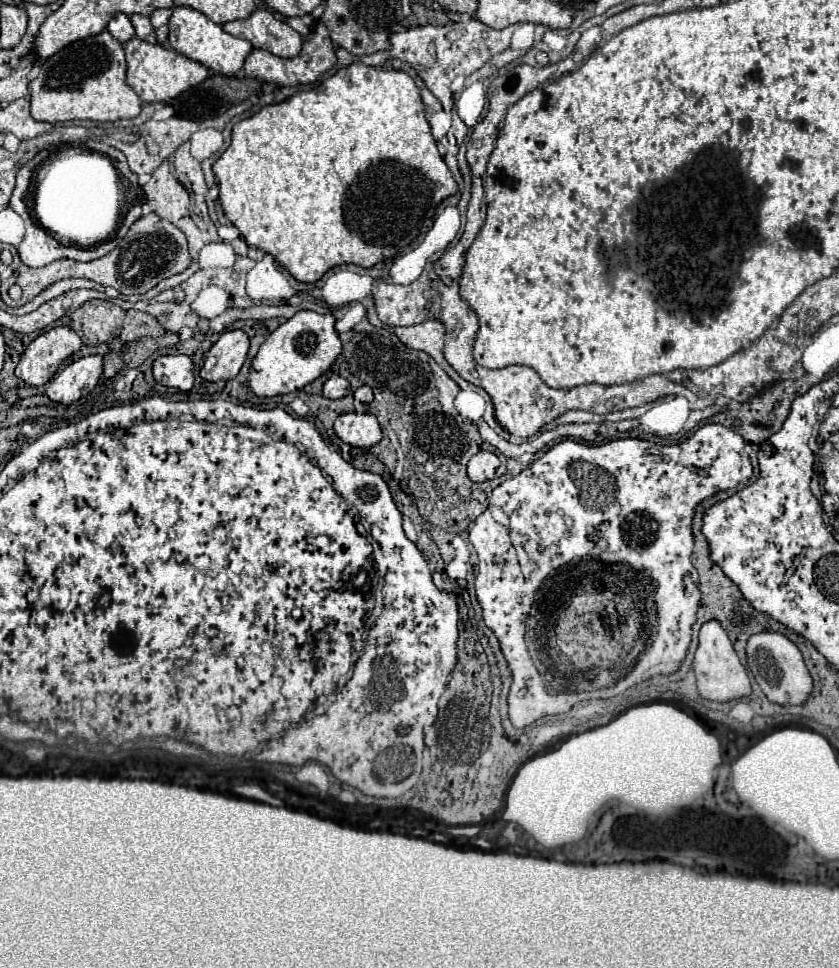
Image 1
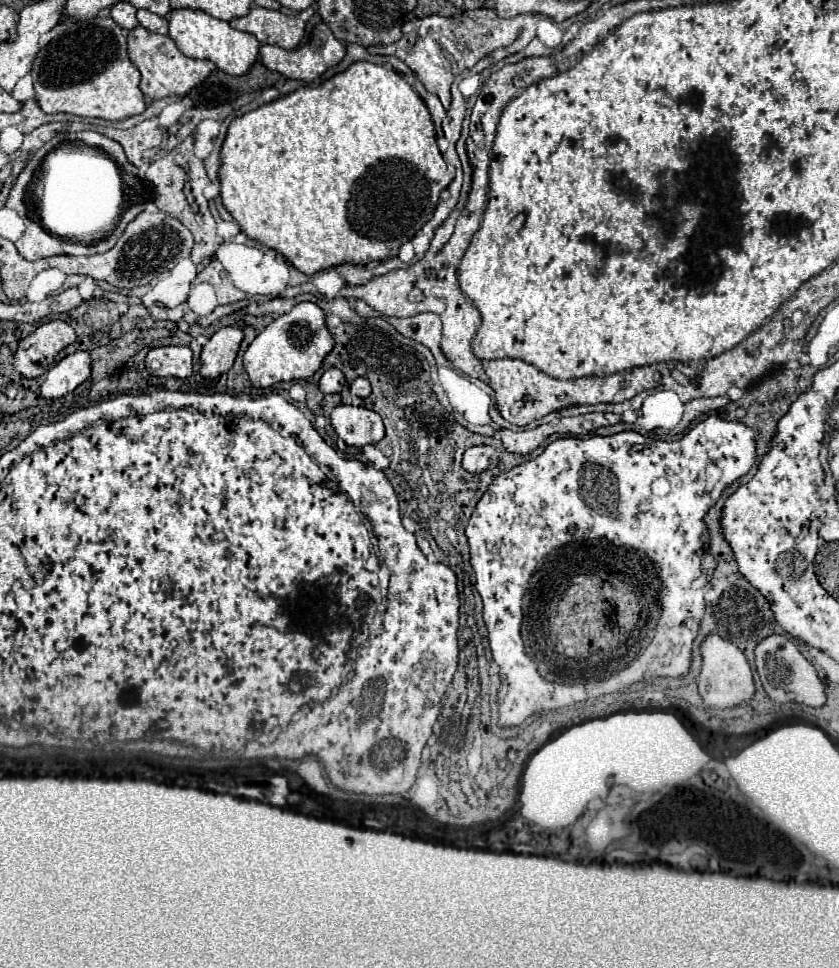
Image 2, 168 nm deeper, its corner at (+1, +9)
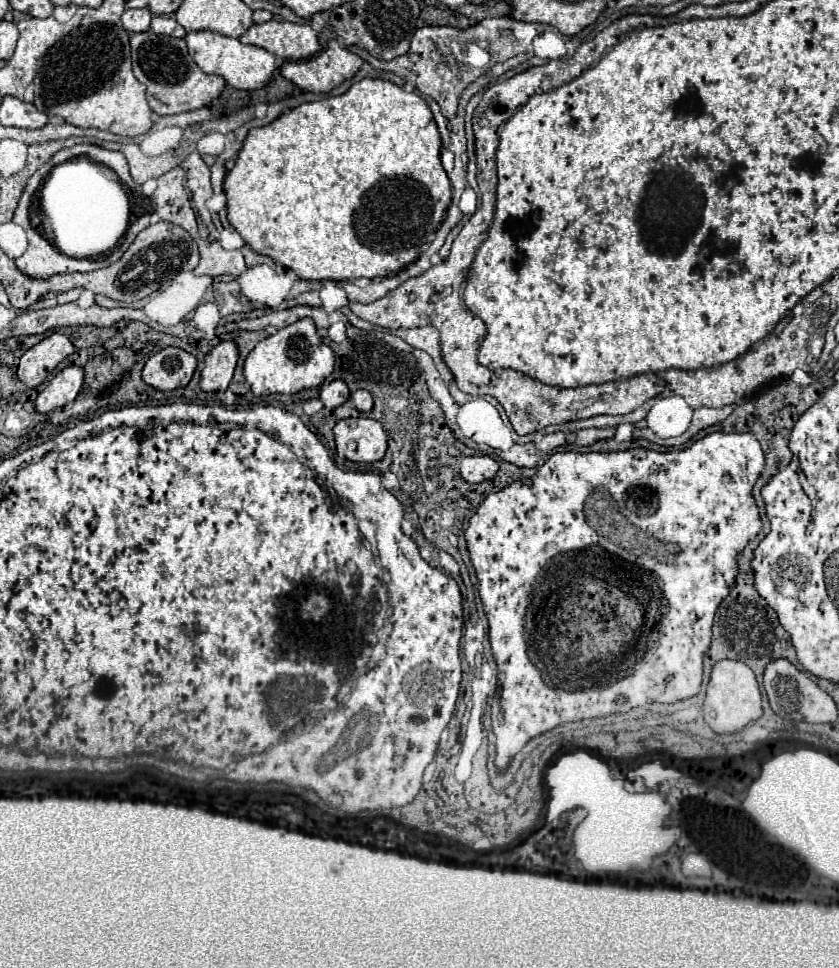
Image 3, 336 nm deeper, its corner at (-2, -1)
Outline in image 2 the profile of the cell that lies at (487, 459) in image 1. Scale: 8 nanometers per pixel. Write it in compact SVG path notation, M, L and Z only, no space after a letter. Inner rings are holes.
M473 446L467 448L463 454L463 468L467 472L483 472L493 466L493 460L497 458L497 450L493 446Z

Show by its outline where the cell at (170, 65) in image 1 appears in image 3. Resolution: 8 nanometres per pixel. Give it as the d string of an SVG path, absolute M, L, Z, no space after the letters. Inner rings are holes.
M148 30L140 34L132 34L130 46L132 46L134 76L146 86L148 104L160 116L192 112L210 106L212 100L216 100L226 86L222 76L208 76L196 66L196 62L188 54L184 38L158 36Z

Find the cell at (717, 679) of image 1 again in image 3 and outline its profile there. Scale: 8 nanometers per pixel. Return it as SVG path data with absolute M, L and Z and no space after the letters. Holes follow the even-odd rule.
M720 660L710 674L706 700L704 700L704 720L716 734L740 732L746 724L762 716L762 694L754 672L736 660Z

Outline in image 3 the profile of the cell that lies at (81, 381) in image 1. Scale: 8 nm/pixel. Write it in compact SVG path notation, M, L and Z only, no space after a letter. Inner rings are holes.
M68 366L62 372L58 372L46 384L46 388L38 394L36 404L34 404L36 412L46 414L46 412L52 412L52 410L72 402L82 388L82 380L84 380L84 372L78 366Z

